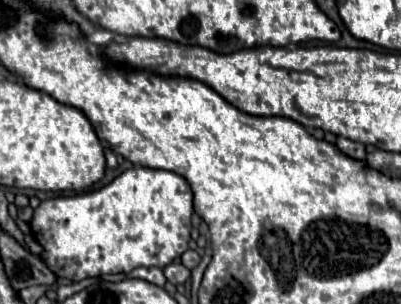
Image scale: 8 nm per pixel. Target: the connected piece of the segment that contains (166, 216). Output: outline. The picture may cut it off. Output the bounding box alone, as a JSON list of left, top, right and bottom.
[31,166,193,280]

